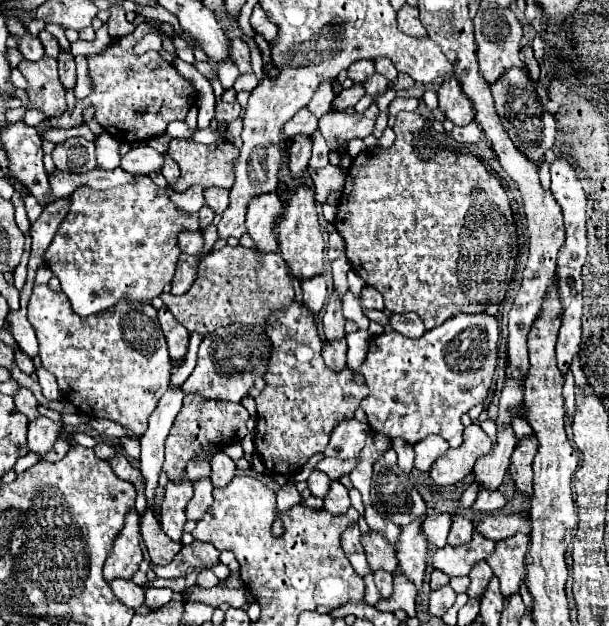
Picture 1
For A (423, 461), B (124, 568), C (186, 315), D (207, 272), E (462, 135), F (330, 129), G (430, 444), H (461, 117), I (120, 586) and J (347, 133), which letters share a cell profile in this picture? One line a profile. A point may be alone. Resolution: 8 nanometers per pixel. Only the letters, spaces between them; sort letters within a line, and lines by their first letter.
A G
B
C D
E
F J
H
I

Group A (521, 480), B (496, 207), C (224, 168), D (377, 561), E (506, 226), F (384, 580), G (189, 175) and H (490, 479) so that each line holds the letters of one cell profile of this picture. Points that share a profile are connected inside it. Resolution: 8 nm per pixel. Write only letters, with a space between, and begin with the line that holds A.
A
B E
C G
D
F
H

